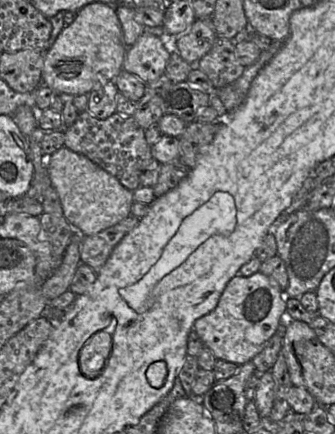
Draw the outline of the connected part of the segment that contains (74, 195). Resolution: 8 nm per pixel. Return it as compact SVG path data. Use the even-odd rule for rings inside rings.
M61 147L49 156L48 174L59 195L64 217L83 236L103 231L131 215L133 191L81 153Z

